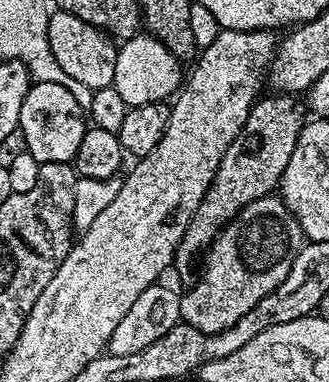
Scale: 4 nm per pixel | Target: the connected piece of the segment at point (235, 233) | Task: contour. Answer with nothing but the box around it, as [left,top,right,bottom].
[180,194,304,335]

